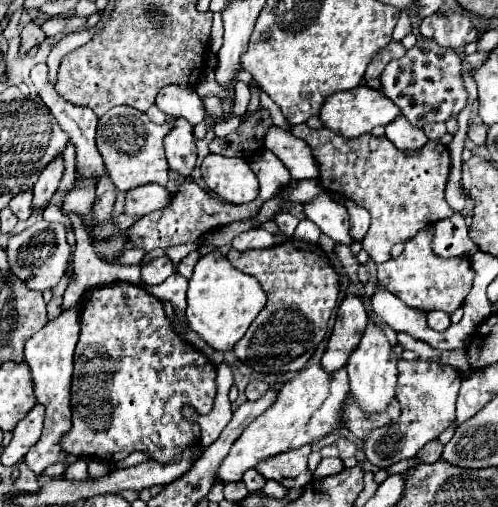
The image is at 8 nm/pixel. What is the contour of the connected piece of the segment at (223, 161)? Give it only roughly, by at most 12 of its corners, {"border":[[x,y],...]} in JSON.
{"border":[[208,154],[206,186],[230,204],[252,202],[258,180],[244,158]]}

